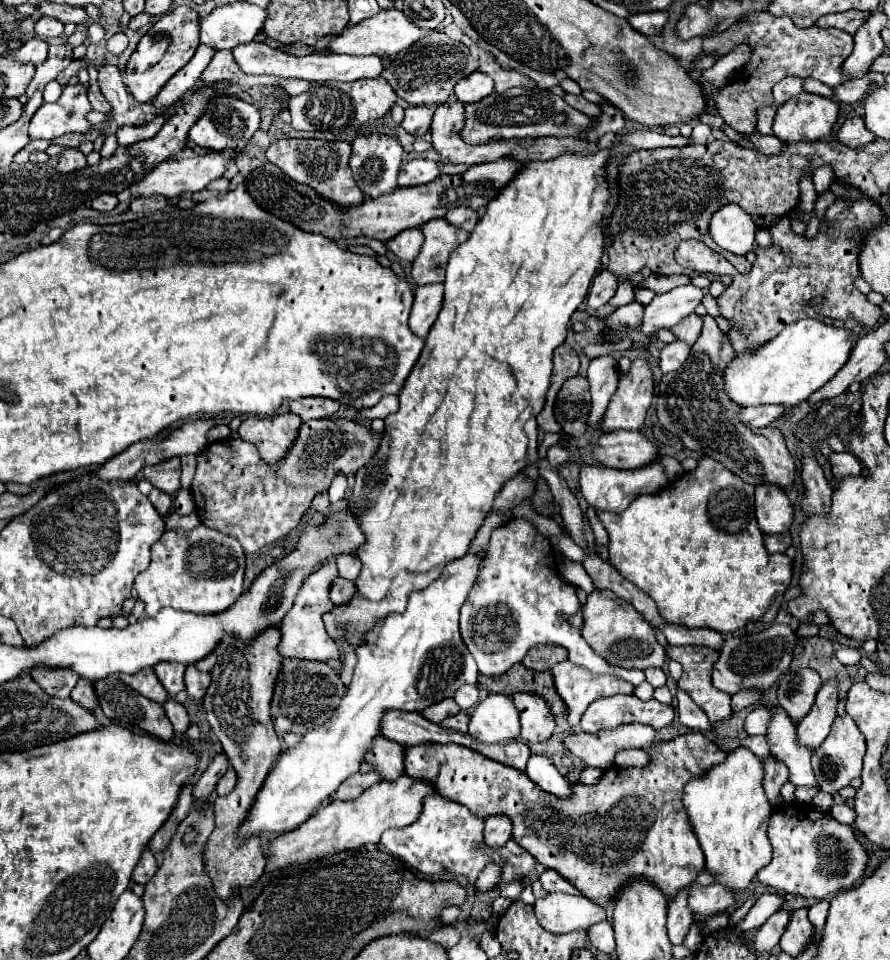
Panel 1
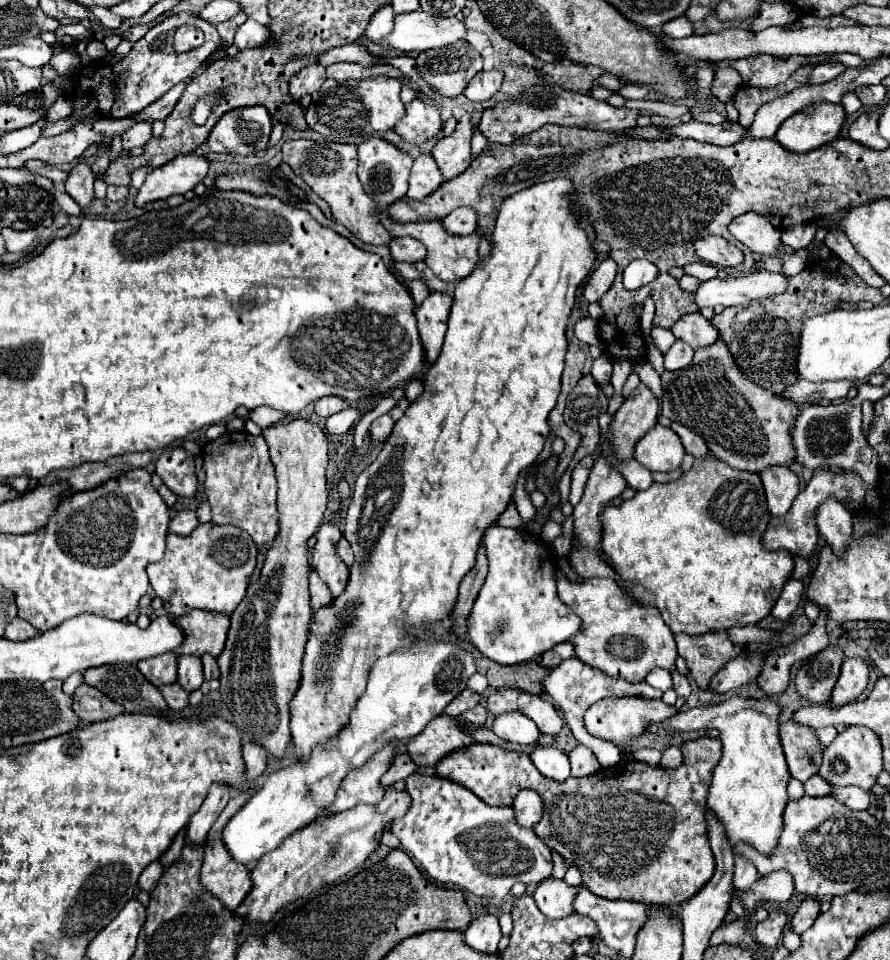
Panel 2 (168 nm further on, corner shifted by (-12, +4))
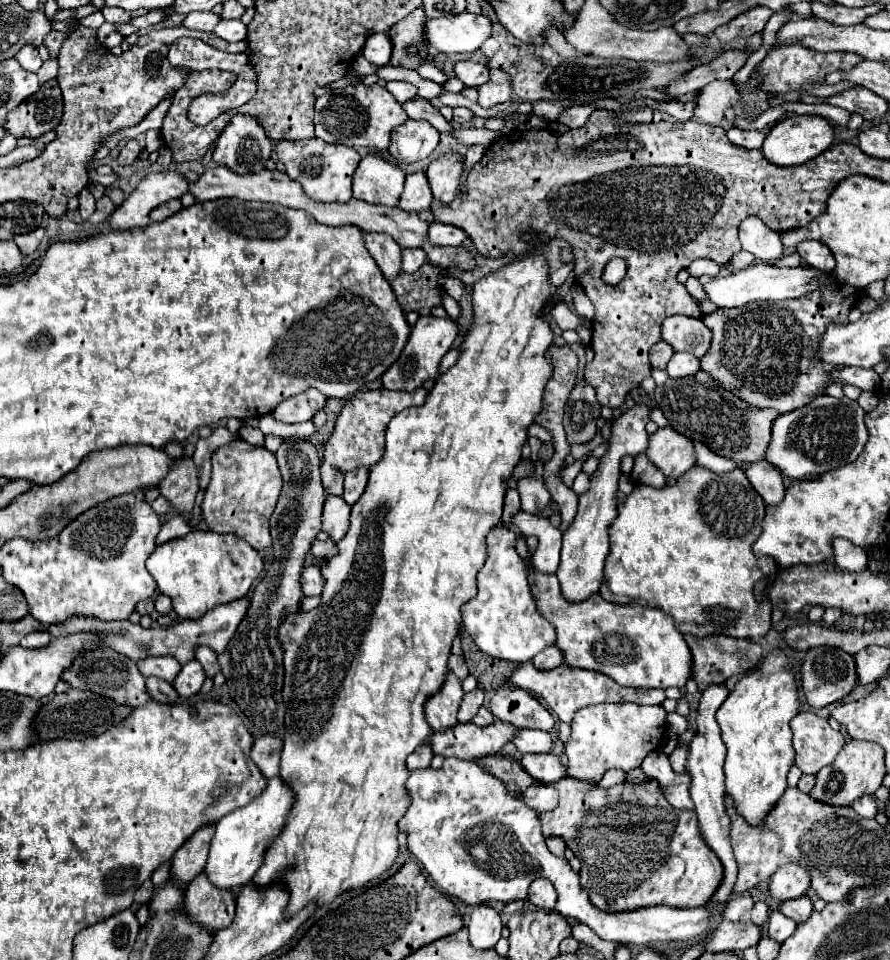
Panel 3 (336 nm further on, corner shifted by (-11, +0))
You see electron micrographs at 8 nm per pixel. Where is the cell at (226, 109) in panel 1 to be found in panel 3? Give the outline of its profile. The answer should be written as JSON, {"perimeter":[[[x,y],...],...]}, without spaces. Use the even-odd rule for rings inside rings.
{"perimeter":[[[236,114],[218,136],[212,160],[238,174],[248,174],[260,172],[270,158],[270,152],[272,142],[266,138],[258,120],[248,114]]]}

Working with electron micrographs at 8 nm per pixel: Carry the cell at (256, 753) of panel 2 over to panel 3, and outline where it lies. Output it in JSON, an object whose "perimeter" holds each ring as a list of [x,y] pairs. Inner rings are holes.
{"perimeter":[[[262,736],[252,744],[250,758],[260,768],[266,780],[278,776],[280,752],[282,752],[282,740],[276,736]]]}

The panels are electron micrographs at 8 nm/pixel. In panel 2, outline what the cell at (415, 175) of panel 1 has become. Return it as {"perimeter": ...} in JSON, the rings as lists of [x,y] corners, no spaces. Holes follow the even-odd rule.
{"perimeter":[[[431,154],[419,156],[419,158],[415,158],[413,168],[411,168],[407,196],[413,198],[413,200],[423,200],[423,198],[429,196],[441,182],[443,182],[443,178],[441,178],[439,168],[435,166],[435,160],[431,158]]]}

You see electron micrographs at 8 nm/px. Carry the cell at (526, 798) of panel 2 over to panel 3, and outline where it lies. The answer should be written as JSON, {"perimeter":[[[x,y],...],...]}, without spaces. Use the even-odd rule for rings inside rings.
{"perimeter":[[[530,786],[522,792],[522,802],[538,814],[544,814],[558,806],[558,792],[550,786]]]}

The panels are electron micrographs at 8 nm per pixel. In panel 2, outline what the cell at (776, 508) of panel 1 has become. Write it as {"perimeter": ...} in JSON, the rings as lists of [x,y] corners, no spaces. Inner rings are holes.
{"perimeter":[[[767,466],[759,476],[767,494],[769,512],[773,516],[785,514],[799,494],[799,478],[787,466]]]}

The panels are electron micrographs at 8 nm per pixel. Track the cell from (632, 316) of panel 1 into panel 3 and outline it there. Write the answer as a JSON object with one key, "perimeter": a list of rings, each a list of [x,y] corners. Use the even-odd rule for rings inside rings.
{"perimeter":[[[664,340],[656,342],[652,346],[652,350],[650,350],[650,364],[652,364],[652,368],[666,368],[668,360],[672,358],[672,354],[674,354],[672,346],[668,346]]]}

